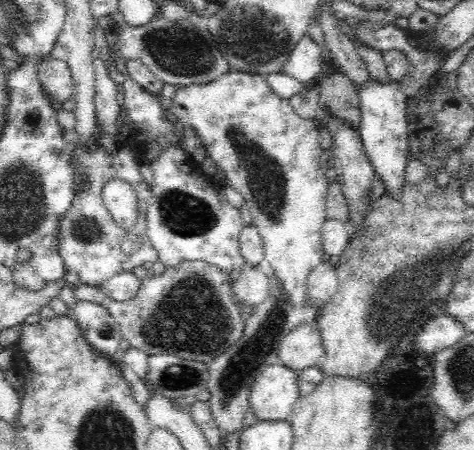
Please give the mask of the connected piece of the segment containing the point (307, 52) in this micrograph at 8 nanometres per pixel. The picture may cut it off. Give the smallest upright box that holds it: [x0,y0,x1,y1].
[283,32,323,86]

